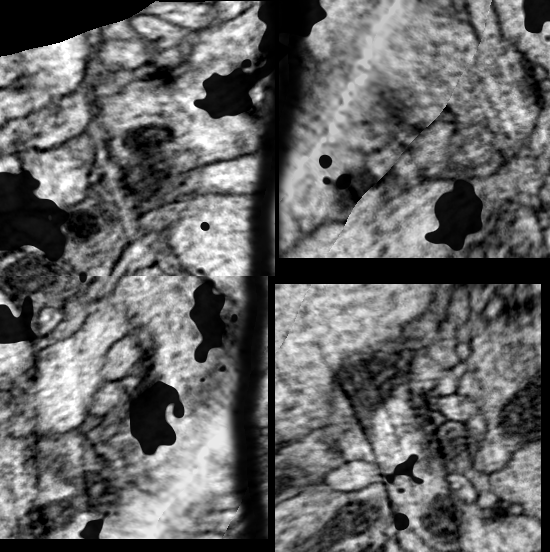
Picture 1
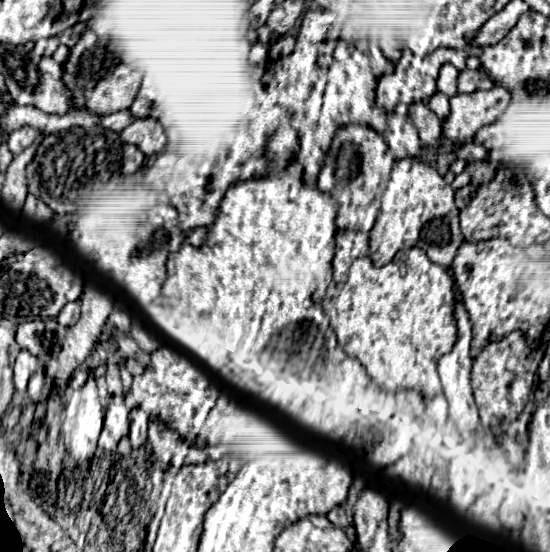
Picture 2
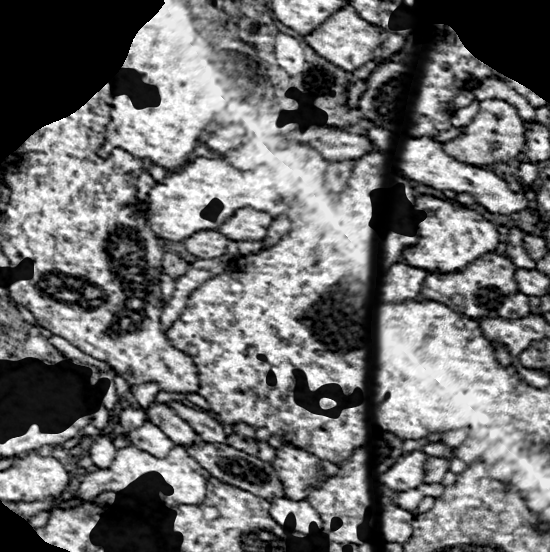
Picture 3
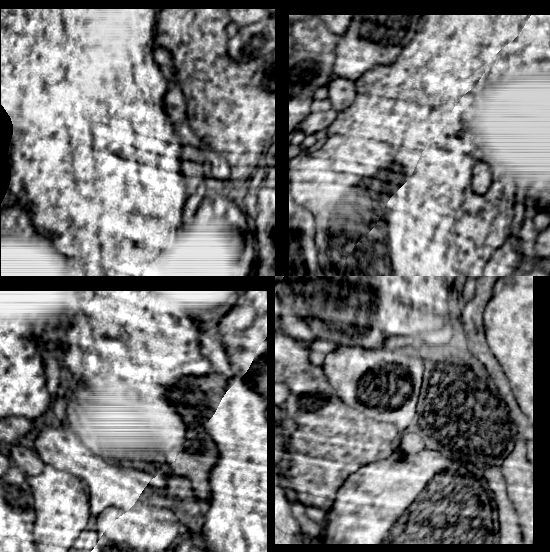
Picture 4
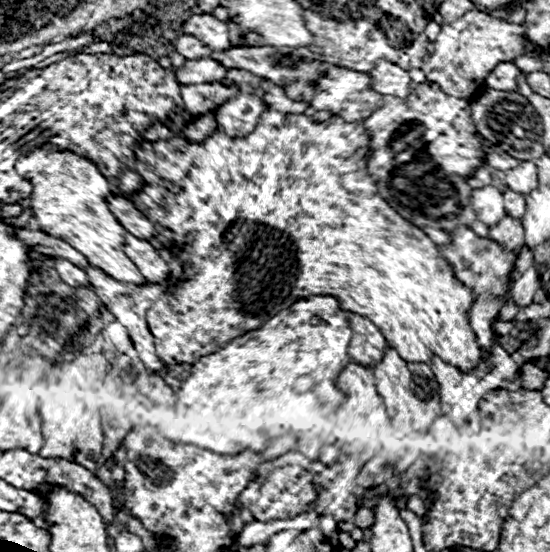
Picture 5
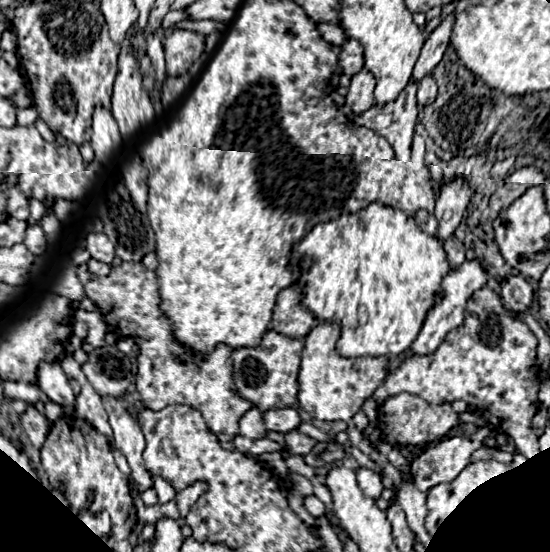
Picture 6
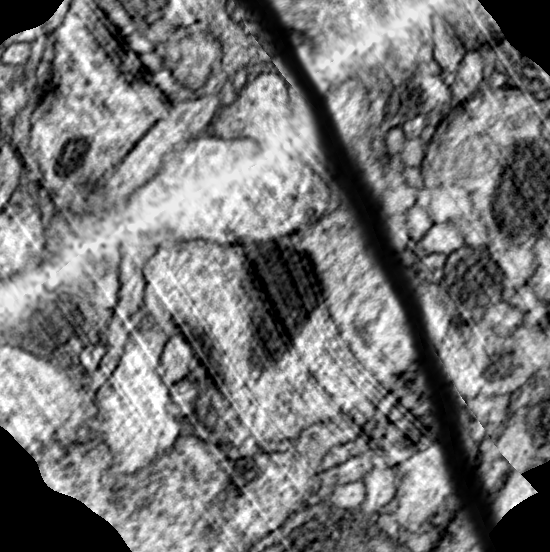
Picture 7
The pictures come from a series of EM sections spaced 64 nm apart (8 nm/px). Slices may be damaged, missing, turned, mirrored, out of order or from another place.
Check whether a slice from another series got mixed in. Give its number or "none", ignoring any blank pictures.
4

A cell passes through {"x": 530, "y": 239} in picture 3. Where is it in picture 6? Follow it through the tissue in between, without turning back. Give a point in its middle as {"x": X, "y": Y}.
{"x": 299, "y": 441}

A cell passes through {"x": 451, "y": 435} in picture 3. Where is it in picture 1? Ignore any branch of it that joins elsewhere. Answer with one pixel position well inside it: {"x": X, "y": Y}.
{"x": 438, "y": 308}

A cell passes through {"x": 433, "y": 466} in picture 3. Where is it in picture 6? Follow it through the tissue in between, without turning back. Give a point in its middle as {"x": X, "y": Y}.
{"x": 98, "y": 267}

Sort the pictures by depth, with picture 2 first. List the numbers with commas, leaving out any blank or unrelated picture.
2, 6, 5, 7, 1, 3

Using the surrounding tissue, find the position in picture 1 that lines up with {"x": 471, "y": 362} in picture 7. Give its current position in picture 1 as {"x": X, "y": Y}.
{"x": 419, "y": 502}

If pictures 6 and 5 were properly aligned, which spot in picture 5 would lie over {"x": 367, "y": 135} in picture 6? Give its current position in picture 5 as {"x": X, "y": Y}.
{"x": 165, "y": 305}

